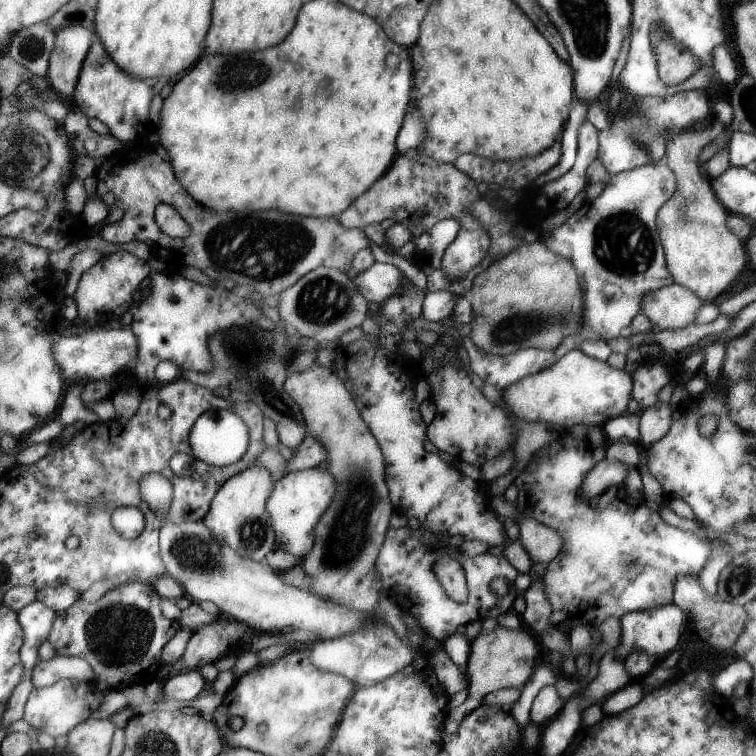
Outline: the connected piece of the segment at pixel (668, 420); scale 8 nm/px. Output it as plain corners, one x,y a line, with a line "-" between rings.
662,402
639,411
640,447
651,447
668,433
672,425
672,414
670,405

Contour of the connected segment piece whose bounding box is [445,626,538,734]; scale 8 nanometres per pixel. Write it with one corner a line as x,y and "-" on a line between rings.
497,626
492,632
480,633
471,641
467,662
468,697
463,704
450,710
445,731
450,734
456,733
464,716
468,712
472,712
474,708
478,708
485,696
490,696
495,691
502,689
521,689
526,684
526,680
530,680
532,672
534,672
536,656
538,656
538,644
528,634
528,630
506,630
506,628

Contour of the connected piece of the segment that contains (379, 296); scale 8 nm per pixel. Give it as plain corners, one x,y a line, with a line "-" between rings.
374,262
368,270
358,272
352,282
364,299
374,306
400,292
403,275
396,266

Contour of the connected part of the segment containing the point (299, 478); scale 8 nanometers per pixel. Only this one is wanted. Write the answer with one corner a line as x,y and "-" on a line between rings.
319,466
308,470
286,473
276,484
270,499
266,500
266,512
273,520
276,548
303,558
314,547
314,528
321,520
326,508
334,499
336,482
332,474
328,474
326,467

